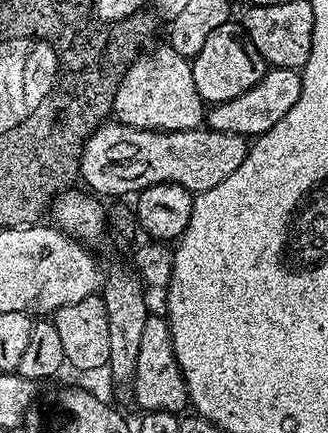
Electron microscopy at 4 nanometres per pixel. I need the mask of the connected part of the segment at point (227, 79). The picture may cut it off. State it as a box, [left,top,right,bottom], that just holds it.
[192,22,267,105]

